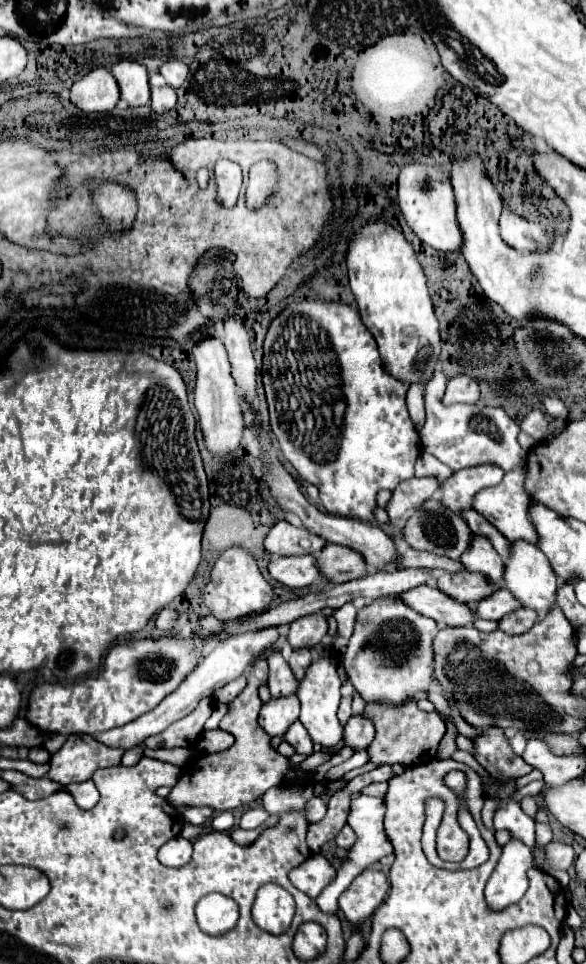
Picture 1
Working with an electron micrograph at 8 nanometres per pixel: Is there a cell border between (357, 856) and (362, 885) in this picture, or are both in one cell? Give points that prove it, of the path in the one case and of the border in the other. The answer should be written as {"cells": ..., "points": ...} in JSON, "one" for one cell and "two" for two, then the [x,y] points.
{"cells":"two","points":[[339,911],[340,895],[350,887],[352,881],[365,870],[378,866]]}

